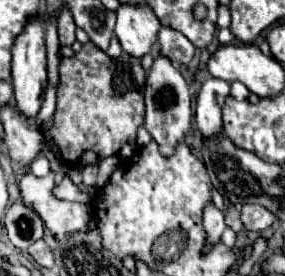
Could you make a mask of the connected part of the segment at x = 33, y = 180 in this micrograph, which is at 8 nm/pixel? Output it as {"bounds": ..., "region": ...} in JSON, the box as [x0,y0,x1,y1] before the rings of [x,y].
{"bounds":[19,173,93,239],"region":[[[25,173],[19,181],[19,191],[25,205],[33,207],[49,231],[59,239],[67,233],[83,229],[93,213],[93,207],[89,203],[57,199],[53,195],[53,177],[53,173],[45,177]]]}

